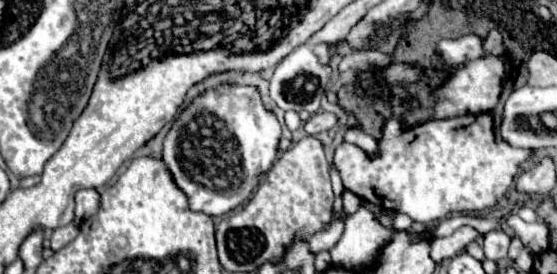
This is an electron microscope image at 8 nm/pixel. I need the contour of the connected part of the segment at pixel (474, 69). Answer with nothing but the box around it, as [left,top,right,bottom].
[435,55,511,119]

